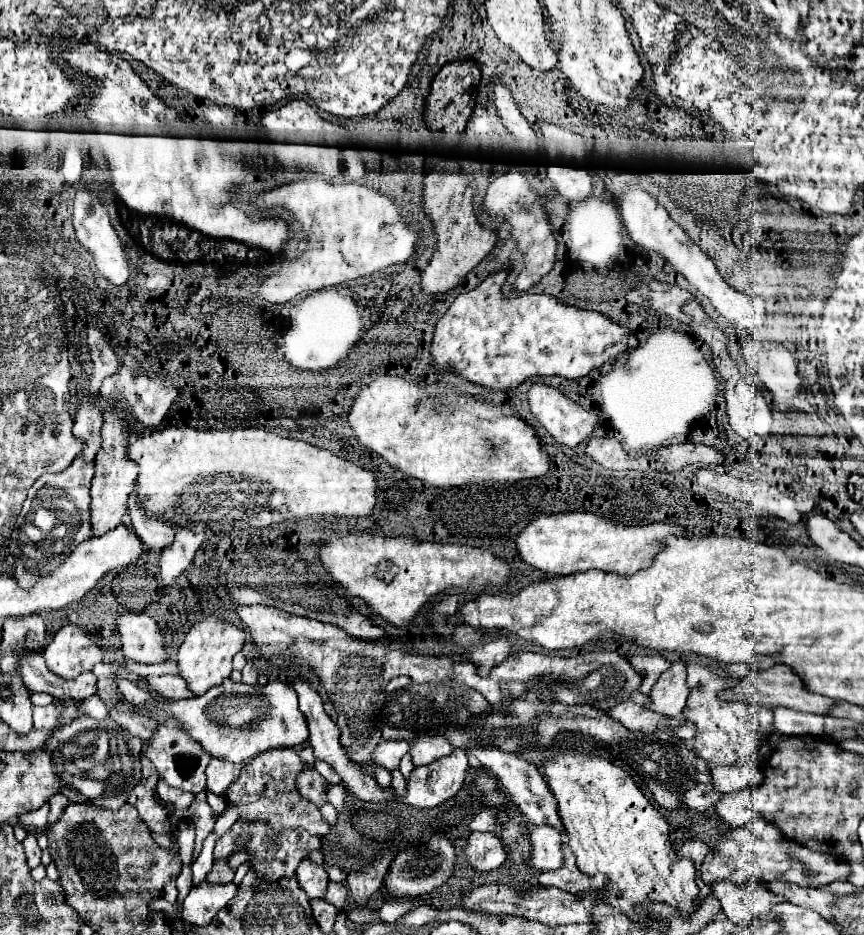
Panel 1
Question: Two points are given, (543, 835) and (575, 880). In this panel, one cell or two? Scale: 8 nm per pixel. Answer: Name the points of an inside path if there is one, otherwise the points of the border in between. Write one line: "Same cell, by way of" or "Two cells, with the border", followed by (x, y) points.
Two cells, with the border (538, 873), (559, 870), (560, 868), (562, 868), (562, 866), (564, 866), (564, 855), (562, 852), (562, 848), (563, 843), (565, 841)

